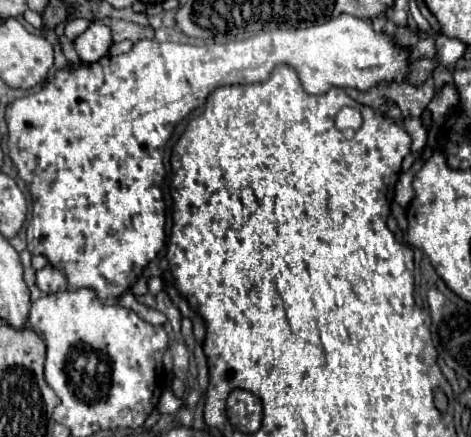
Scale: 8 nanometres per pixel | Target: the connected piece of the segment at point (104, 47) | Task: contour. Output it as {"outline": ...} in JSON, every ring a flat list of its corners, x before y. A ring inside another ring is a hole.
{"outline":[[92,21,90,27,74,41,74,47,84,63,94,63,106,57,110,45,112,45,112,29,98,21]]}

